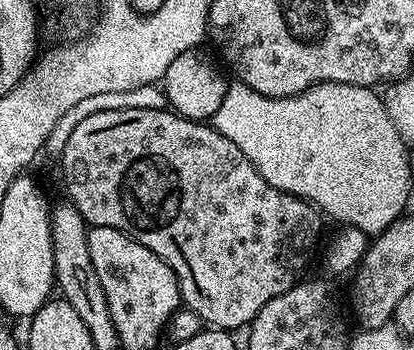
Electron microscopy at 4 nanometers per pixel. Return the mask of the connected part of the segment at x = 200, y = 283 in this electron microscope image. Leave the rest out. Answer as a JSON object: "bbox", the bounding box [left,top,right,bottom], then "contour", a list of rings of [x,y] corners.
{"bbox":[60,107,321,328],"contour":[[[116,107],[113,111],[96,111],[93,115],[78,120],[64,143],[64,152],[60,155],[60,167],[64,170],[64,187],[68,190],[67,198],[76,206],[78,213],[82,213],[89,228],[118,229],[134,241],[138,241],[138,245],[146,245],[150,253],[162,257],[162,261],[170,265],[178,281],[183,306],[198,313],[198,317],[209,328],[247,328],[262,309],[262,305],[266,305],[266,301],[274,301],[274,297],[286,293],[305,274],[304,266],[307,265],[308,258],[316,247],[316,238],[320,235],[321,212],[305,199],[294,197],[282,189],[274,189],[274,185],[270,185],[266,177],[258,173],[258,169],[248,160],[246,153],[242,153],[242,149],[238,149],[238,145],[234,145],[230,137],[222,137],[222,133],[218,133],[215,127],[199,119],[187,119],[177,115],[171,109],[163,110],[159,111],[156,107]]]}

